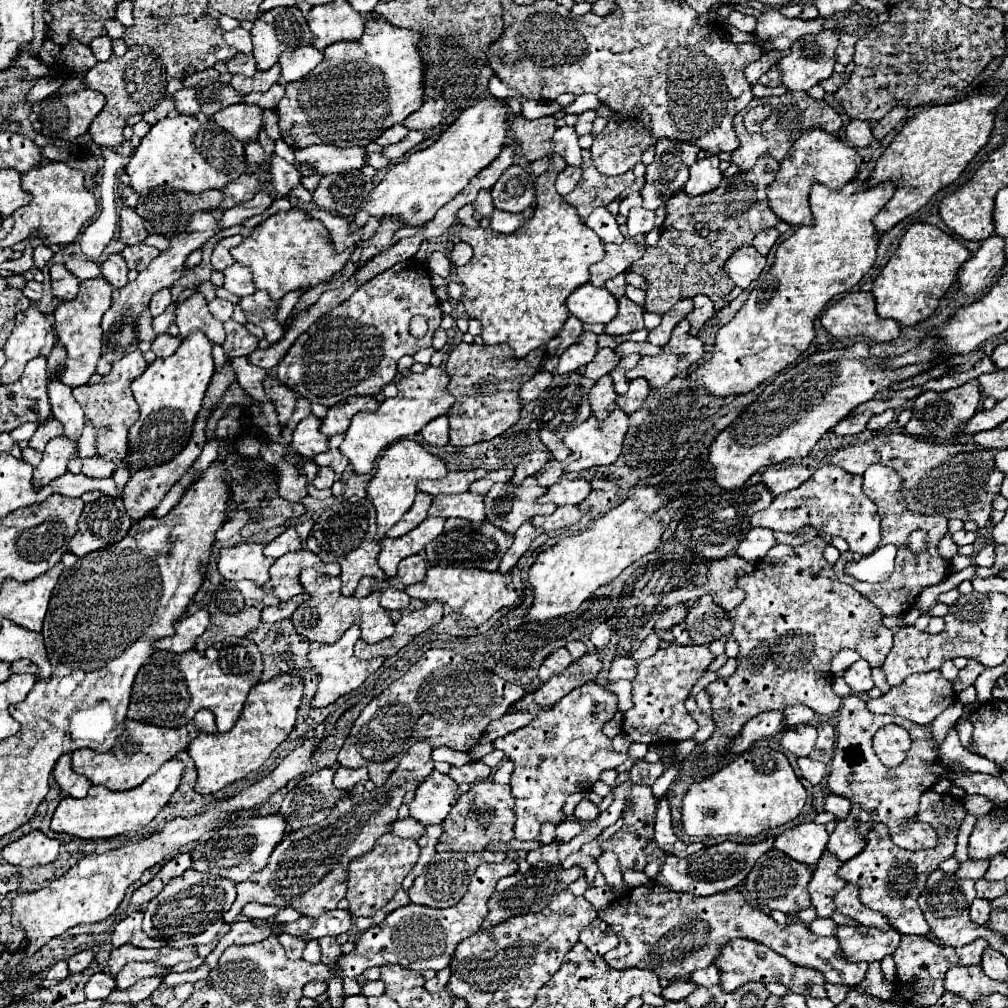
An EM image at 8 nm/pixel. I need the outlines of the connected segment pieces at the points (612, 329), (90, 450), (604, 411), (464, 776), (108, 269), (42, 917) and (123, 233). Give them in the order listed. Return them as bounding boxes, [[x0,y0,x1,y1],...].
[[605,295,645,335],[79,419,97,457],[589,377,617,419],[451,761,491,783],[101,253,127,289],[11,739,317,955],[119,207,149,245]]

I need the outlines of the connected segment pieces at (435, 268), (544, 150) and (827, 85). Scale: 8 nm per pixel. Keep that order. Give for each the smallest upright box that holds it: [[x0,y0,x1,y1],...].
[[429,251,451,277],[511,117,555,161],[821,73,849,93]]

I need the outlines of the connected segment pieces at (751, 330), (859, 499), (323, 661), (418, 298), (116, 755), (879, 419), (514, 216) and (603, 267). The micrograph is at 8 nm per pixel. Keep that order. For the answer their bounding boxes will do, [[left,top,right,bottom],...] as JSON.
[[693,179,895,397],[751,463,879,555],[309,625,383,707],[277,259,441,407],[71,711,215,791],[866,409,895,431],[491,207,533,233],[589,231,645,287]]

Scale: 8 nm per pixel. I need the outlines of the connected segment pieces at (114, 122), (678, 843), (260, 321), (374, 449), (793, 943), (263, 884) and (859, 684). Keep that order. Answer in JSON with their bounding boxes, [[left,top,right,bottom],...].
[[85,45,169,147],[655,797,703,857],[239,291,283,343],[339,365,455,475],[599,881,869,985],[223,743,433,923],[843,659,873,693]]

